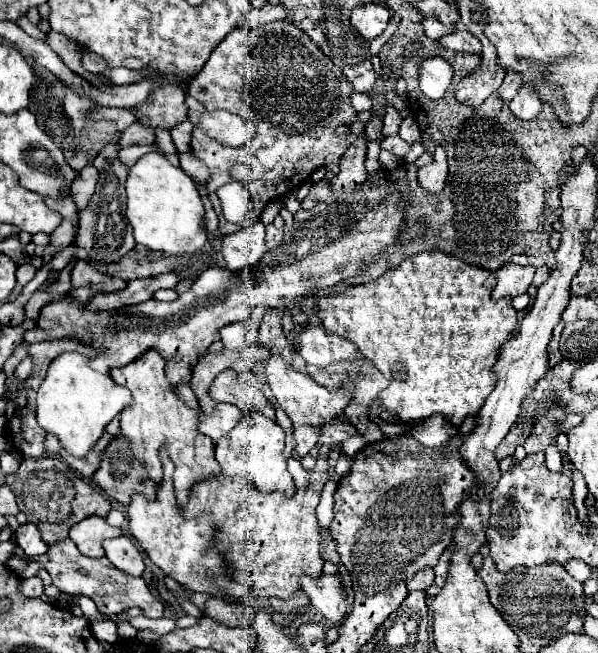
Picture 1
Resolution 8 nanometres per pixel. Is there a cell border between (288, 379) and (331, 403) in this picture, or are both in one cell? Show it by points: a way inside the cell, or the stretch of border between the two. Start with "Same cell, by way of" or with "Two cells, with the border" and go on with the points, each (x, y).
Same cell, by way of (324, 411)

